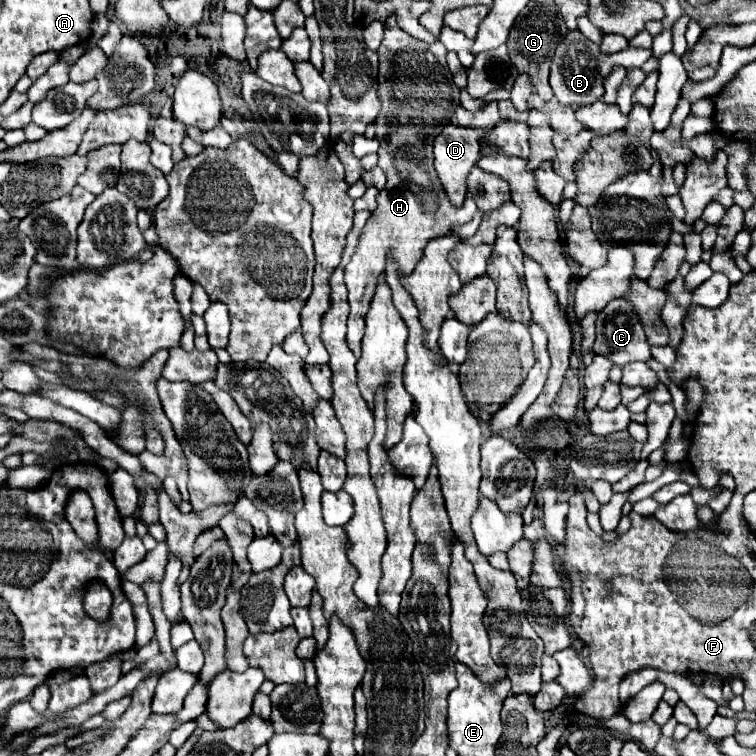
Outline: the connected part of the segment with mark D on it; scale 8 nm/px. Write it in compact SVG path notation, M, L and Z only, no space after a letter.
M445 124L443 132L433 140L435 170L455 206L463 204L467 172L479 160L479 134L479 128Z

